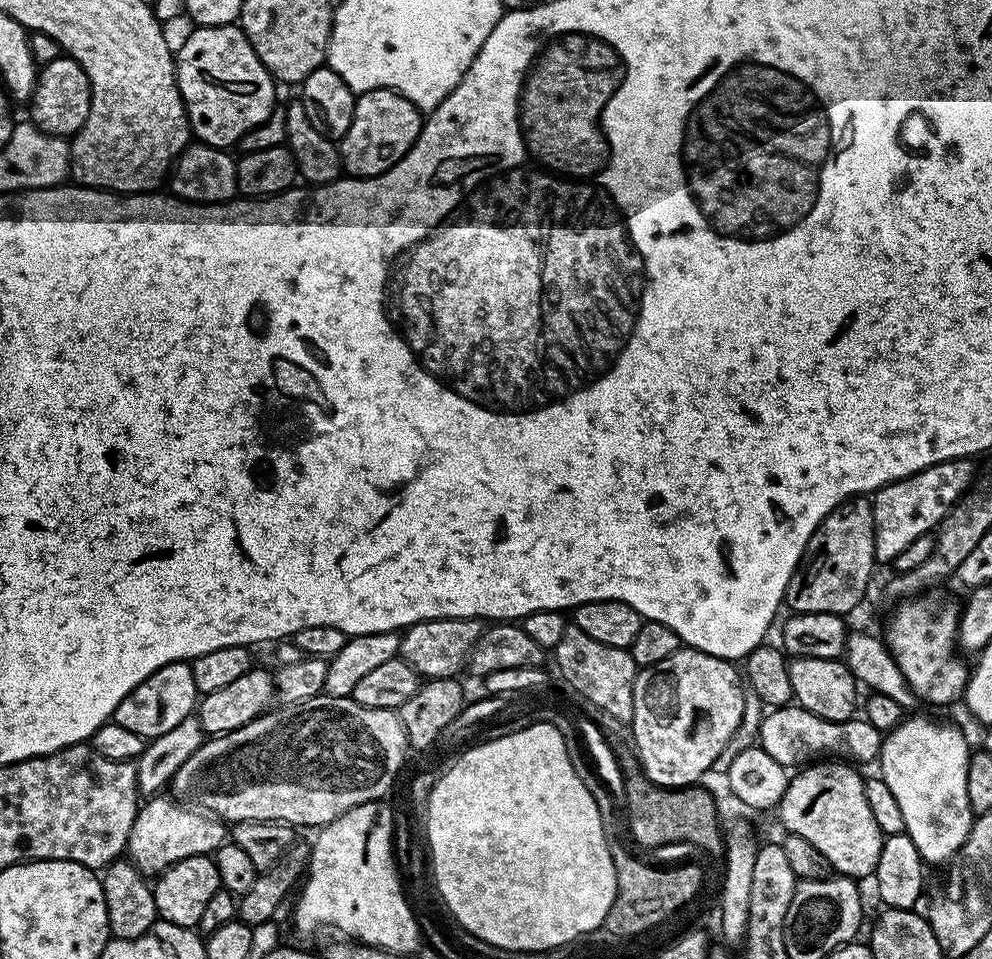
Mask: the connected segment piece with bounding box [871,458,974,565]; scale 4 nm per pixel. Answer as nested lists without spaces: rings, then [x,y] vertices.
[[[968,458],[931,464],[912,476],[896,480],[884,488],[877,488],[871,497],[874,514],[874,550],[882,565],[891,565],[914,542],[914,538],[929,535],[956,505],[957,500],[972,486],[973,461]]]

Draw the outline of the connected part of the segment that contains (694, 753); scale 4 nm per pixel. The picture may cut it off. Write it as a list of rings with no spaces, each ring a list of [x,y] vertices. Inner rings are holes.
[[[682,646],[663,662],[639,669],[634,682],[634,714],[630,721],[630,736],[645,776],[664,788],[687,788],[703,781],[700,779],[704,771],[715,765],[718,754],[722,754],[726,742],[730,742],[742,722],[745,695],[741,673],[733,661],[699,652],[696,648]]]

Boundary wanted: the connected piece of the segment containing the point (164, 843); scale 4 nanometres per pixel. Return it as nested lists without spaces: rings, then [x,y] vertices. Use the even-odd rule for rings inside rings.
[[[157,794],[139,805],[134,826],[130,830],[126,856],[139,872],[155,878],[170,866],[182,862],[182,858],[215,853],[225,840],[225,821],[203,811],[193,810],[167,795]]]

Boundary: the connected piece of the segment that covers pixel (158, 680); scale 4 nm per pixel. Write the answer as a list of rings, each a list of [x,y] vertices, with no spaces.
[[[177,662],[162,666],[150,678],[146,678],[122,702],[118,702],[114,722],[118,726],[126,726],[126,730],[134,730],[134,734],[145,738],[161,736],[166,730],[174,730],[178,722],[193,715],[198,704],[198,693],[194,686],[194,674],[191,663]]]

